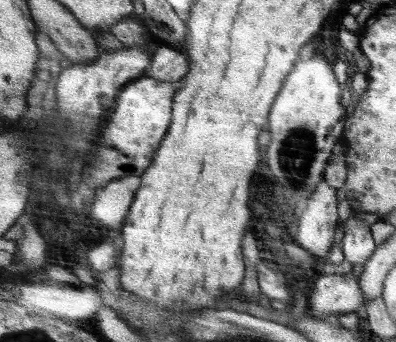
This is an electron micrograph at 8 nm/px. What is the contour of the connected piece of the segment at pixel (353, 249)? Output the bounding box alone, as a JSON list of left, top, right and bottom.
[344,212,379,265]

